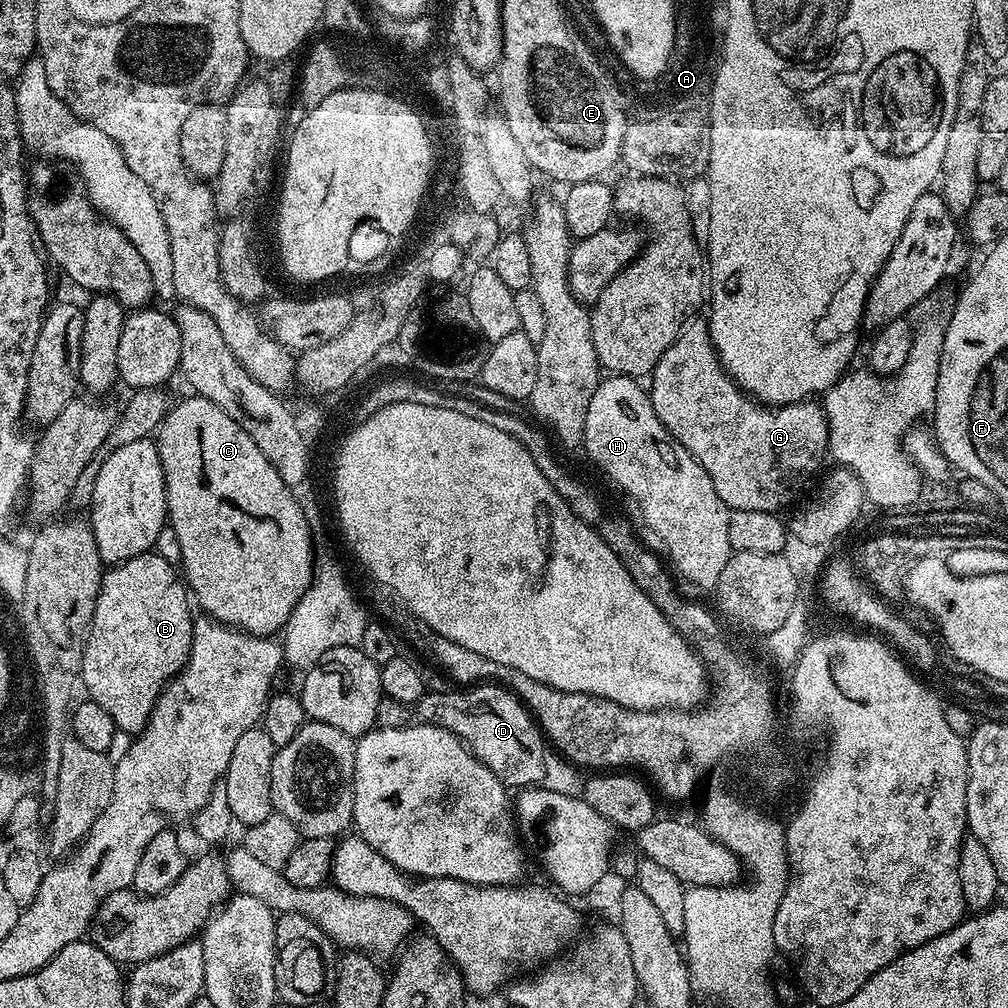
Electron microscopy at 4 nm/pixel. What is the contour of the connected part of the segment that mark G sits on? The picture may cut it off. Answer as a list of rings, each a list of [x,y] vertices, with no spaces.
[[[696,318],[685,323],[678,338],[658,358],[650,373],[650,395],[654,414],[670,430],[670,434],[690,455],[699,462],[702,470],[710,474],[718,498],[730,510],[766,510],[779,513],[800,491],[804,483],[815,474],[828,450],[828,419],[823,407],[815,399],[803,400],[801,404],[769,406],[752,399],[742,392],[728,376],[708,333],[708,325]]]

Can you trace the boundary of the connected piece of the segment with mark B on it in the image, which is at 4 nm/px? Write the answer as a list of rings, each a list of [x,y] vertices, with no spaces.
[[[144,552],[125,562],[109,567],[100,579],[100,593],[92,615],[92,627],[84,641],[84,657],[80,667],[82,688],[87,699],[94,701],[110,718],[114,718],[121,733],[138,734],[148,724],[150,714],[173,676],[188,665],[192,645],[192,621],[194,612],[188,609],[190,593],[171,560],[162,558],[157,552]]]

